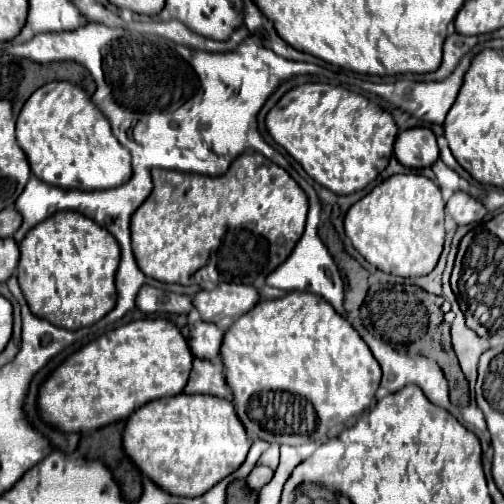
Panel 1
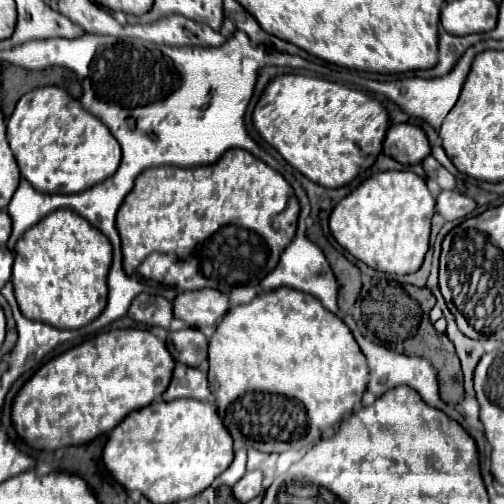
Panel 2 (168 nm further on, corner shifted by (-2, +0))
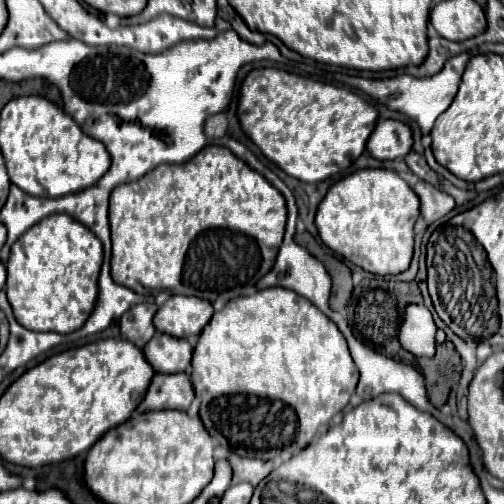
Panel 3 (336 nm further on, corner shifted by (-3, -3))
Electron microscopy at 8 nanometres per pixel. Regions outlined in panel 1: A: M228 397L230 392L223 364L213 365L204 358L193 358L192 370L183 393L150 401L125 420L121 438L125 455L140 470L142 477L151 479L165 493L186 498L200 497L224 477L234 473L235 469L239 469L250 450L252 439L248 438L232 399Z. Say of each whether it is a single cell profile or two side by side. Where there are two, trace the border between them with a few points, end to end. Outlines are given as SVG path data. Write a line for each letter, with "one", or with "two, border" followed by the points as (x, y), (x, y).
A: two, border (183, 393), (211, 394), (227, 398)

